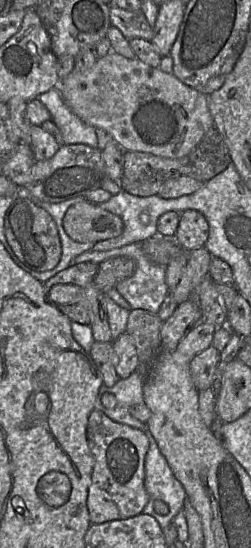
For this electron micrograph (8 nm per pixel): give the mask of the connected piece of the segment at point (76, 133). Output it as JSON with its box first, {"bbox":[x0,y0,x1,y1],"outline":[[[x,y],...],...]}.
{"bbox":[37,87,98,148],"outline":[[[54,87],[39,95],[37,100],[44,104],[50,112],[51,121],[60,129],[64,144],[85,144],[93,148],[98,148],[96,128],[86,124],[72,112],[64,102],[59,87]]]}

